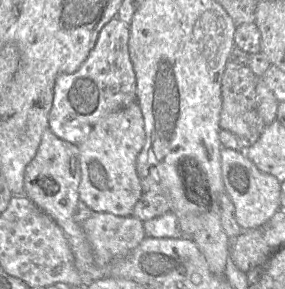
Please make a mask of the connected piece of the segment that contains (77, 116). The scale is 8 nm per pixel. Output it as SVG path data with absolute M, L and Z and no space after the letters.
M118 18L111 19L101 29L96 45L81 67L74 73L63 73L56 78L49 128L57 137L80 145L98 122L137 101L129 37L130 26Z

